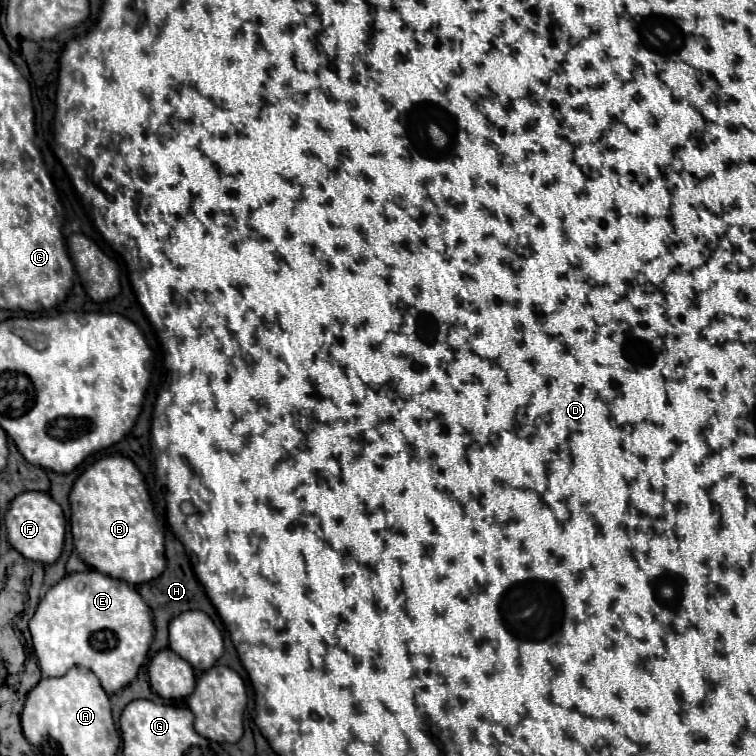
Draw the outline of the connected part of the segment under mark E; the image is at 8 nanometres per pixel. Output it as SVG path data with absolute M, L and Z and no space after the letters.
M98 570L68 574L58 584L54 584L40 600L32 620L28 622L28 628L38 666L46 676L64 676L72 666L84 666L98 676L106 694L116 694L118 690L126 688L130 682L136 680L138 670L144 664L150 644L154 640L154 622L150 606L140 598L136 588L128 586L122 580L114 580Z

